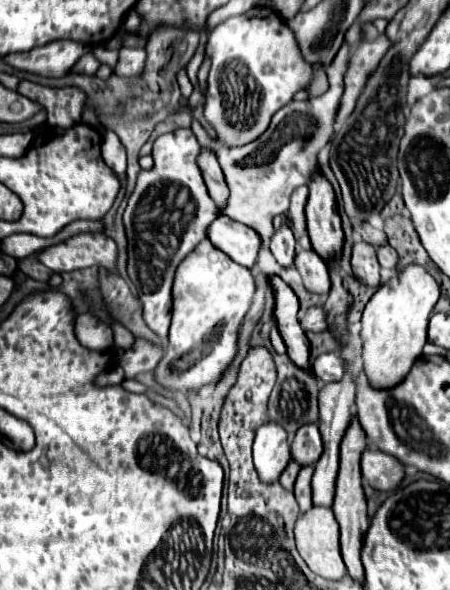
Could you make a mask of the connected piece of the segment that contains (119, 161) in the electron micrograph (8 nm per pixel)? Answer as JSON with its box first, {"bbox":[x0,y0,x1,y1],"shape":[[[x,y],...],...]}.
{"bbox":[101,132,127,180],"shape":[[[105,132],[103,136],[103,146],[101,146],[101,152],[103,152],[103,160],[107,166],[111,166],[119,176],[121,180],[125,180],[125,168],[127,168],[127,158],[125,158],[125,148],[121,144],[121,140],[117,138],[115,132]]]}

